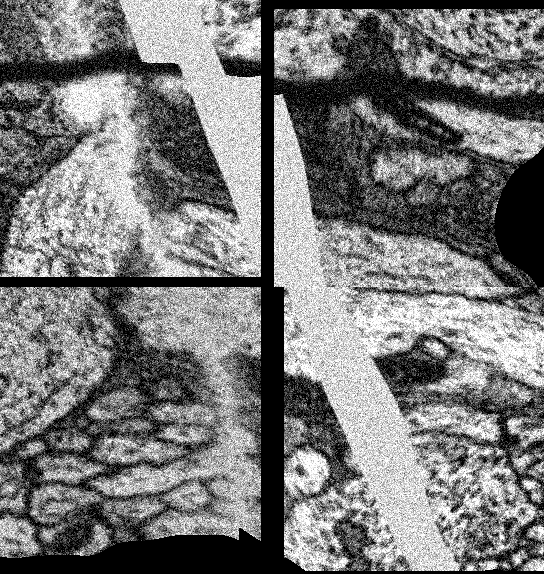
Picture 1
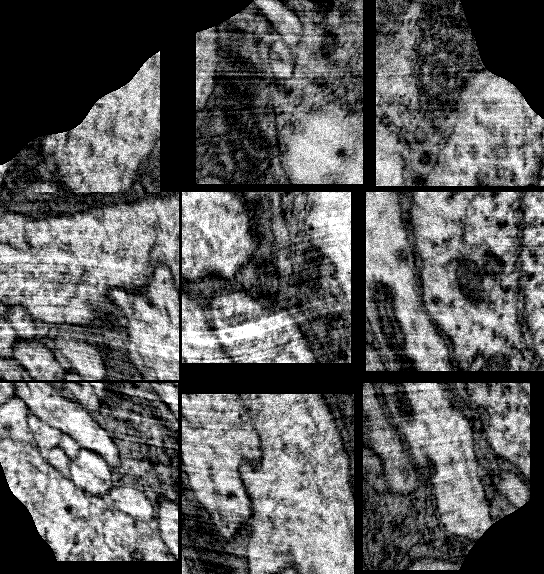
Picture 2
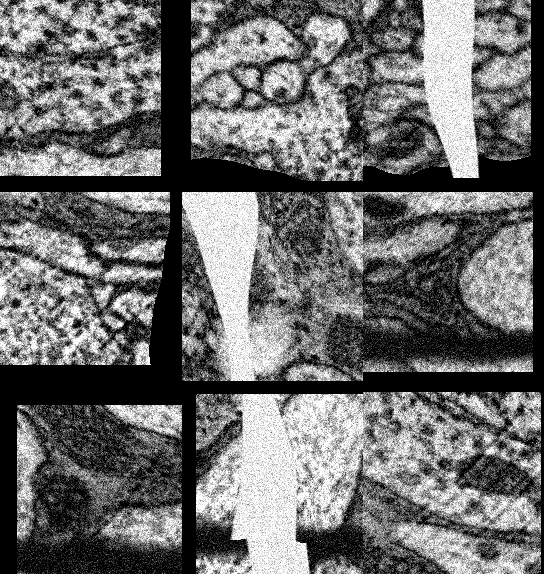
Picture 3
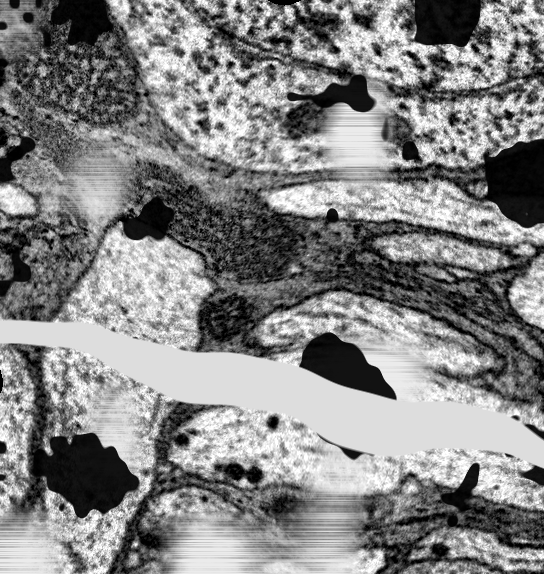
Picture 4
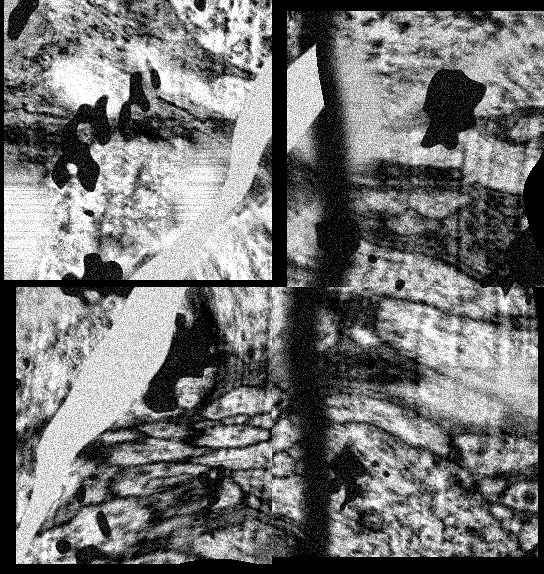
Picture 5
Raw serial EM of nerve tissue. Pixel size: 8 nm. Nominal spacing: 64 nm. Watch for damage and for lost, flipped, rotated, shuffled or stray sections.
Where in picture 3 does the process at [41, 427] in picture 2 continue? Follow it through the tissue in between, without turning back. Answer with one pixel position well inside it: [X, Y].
[224, 91]

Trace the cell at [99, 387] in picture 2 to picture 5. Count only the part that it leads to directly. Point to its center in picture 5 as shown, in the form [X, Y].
[240, 401]

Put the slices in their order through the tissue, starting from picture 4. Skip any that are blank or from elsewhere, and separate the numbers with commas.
4, 3, 1, 5, 2

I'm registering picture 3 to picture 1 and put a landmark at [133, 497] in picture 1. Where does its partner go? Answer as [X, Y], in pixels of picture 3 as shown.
[494, 89]

